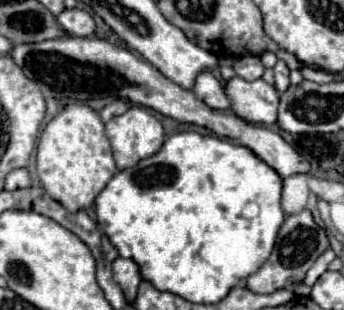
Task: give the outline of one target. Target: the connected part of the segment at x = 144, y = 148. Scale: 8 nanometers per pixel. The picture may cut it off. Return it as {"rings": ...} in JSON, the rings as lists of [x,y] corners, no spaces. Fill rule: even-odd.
{"rings":[[[132,106],[122,116],[110,120],[106,124],[106,136],[120,170],[132,168],[138,160],[152,156],[164,144],[162,122],[140,106]]]}

